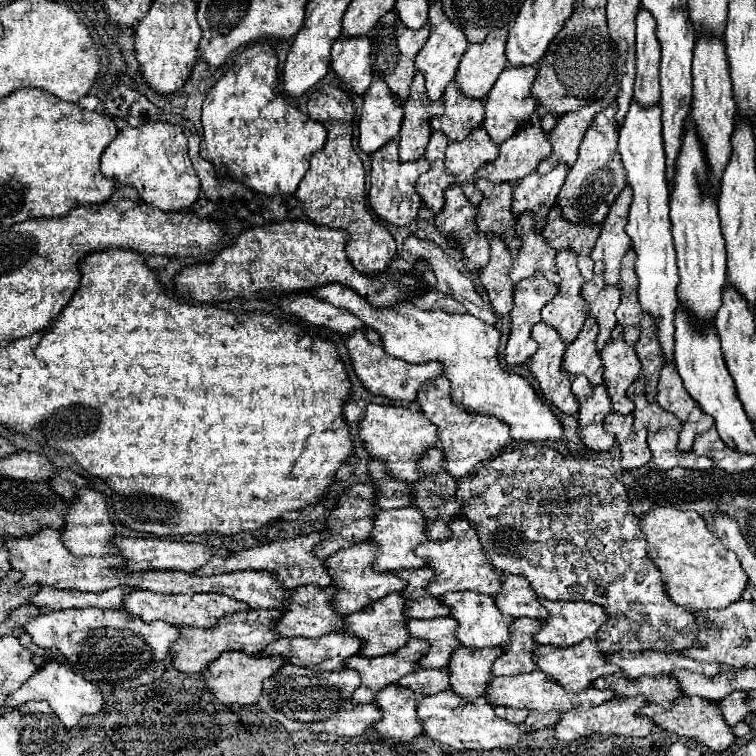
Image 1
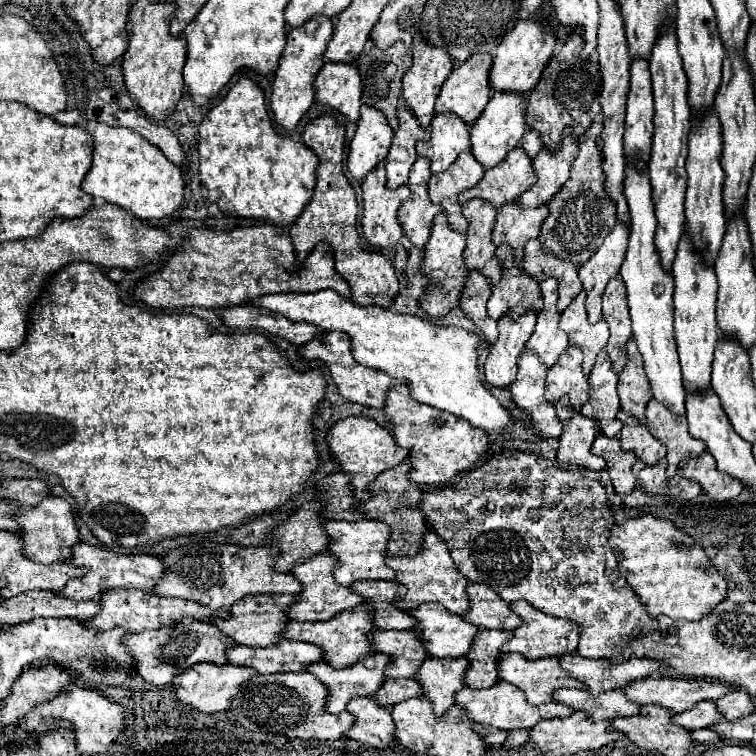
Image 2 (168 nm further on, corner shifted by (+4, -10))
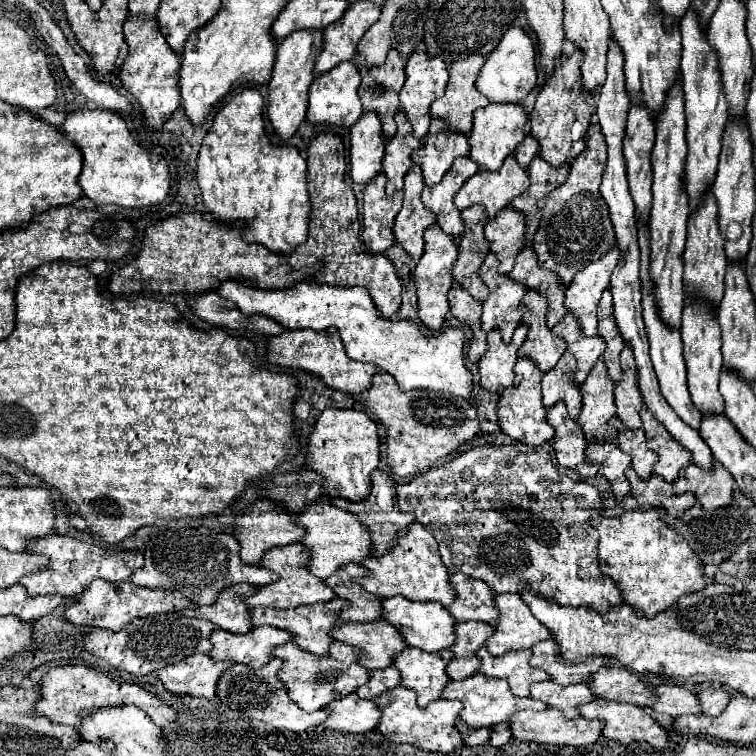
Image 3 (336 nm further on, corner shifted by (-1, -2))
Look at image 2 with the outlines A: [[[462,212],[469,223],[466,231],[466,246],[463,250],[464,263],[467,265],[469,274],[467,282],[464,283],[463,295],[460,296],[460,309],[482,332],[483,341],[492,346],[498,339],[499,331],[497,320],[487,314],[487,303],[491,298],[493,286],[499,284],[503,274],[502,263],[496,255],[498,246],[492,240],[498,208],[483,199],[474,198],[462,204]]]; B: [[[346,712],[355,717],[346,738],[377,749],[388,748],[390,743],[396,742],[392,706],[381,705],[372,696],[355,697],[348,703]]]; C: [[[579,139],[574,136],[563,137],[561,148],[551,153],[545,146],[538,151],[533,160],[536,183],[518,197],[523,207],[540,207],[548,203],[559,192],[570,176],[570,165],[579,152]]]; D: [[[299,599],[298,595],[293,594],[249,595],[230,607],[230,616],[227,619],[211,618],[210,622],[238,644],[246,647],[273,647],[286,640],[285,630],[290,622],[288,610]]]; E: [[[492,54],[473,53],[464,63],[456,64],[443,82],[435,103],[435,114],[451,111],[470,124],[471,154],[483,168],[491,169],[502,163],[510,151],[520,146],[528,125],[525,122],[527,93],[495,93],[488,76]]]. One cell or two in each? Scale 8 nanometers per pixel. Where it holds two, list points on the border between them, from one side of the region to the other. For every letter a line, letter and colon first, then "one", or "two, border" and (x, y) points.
A: two, border (469, 270), (478, 270), (492, 286)
B: one
C: one
D: one
E: two, border (493, 91), (484, 109), (470, 124)

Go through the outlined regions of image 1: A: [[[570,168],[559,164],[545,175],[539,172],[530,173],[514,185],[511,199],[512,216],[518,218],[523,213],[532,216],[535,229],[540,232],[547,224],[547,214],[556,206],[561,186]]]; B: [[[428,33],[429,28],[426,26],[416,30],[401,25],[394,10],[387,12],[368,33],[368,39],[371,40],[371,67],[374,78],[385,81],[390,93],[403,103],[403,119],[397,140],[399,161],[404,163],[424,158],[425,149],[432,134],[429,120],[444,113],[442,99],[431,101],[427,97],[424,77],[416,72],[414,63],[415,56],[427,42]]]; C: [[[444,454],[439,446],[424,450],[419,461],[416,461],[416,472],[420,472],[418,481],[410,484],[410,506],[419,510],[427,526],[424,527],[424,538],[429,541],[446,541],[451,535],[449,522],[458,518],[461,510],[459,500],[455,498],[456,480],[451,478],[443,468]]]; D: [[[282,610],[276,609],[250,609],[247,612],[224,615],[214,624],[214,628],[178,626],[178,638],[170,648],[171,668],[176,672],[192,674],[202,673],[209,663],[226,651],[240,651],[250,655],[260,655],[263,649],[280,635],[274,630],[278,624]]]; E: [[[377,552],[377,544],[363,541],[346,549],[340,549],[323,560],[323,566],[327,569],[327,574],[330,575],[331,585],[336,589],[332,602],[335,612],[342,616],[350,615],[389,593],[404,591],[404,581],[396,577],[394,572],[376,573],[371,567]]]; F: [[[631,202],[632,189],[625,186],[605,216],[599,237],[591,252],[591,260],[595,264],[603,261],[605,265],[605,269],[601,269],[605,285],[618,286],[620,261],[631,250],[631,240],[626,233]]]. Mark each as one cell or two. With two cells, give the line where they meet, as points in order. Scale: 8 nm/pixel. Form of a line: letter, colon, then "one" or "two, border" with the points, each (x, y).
A: one
B: two, border (416, 72), (409, 85), (408, 95), (402, 102)
C: one
D: one
E: one
F: one

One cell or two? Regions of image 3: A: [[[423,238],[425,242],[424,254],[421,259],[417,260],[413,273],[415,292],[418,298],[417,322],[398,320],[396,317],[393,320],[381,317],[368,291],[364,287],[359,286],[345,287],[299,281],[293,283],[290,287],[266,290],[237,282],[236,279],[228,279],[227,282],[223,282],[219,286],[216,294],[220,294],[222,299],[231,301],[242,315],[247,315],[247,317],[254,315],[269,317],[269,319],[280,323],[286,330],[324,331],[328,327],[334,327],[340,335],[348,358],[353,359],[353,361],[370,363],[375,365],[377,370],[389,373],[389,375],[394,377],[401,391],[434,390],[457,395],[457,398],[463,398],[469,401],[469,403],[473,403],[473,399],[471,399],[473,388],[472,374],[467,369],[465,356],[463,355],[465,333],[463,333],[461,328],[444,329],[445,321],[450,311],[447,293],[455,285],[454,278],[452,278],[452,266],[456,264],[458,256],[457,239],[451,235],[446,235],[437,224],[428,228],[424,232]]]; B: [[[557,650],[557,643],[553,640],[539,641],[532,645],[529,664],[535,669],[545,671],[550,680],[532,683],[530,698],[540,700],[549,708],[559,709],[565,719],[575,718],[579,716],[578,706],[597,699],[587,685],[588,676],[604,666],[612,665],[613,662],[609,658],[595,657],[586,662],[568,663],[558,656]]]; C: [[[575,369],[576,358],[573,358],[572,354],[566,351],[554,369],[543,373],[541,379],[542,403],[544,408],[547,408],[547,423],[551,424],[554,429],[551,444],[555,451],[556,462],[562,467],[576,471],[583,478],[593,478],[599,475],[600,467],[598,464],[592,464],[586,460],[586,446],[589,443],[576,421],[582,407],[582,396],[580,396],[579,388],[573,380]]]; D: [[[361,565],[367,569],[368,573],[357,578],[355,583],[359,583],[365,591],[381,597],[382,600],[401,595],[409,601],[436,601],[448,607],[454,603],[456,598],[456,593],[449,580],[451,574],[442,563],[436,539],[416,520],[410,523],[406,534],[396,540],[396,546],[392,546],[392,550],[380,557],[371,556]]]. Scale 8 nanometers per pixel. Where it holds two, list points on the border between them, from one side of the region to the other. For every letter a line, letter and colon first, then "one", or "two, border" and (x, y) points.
A: two, border (417, 321), (431, 331), (443, 329)
B: two, border (550, 680), (560, 685), (586, 682)
C: two, border (547, 408), (560, 401), (565, 406), (567, 414), (575, 420)
D: one

